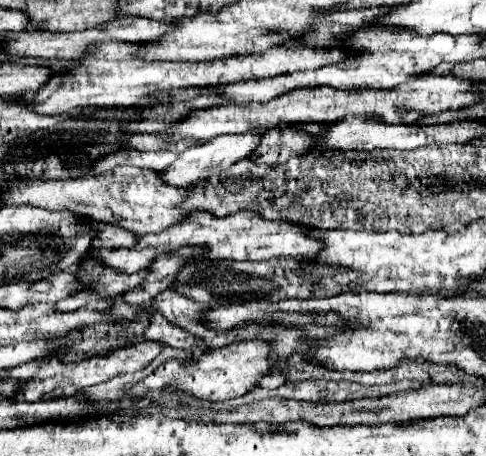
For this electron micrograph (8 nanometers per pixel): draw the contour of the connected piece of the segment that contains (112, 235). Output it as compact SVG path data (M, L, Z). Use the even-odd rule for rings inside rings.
M92 223L92 225L98 227L98 237L92 241L94 249L134 247L134 241L138 239L138 235L134 235L122 227L116 227L116 225L108 225L108 223Z

